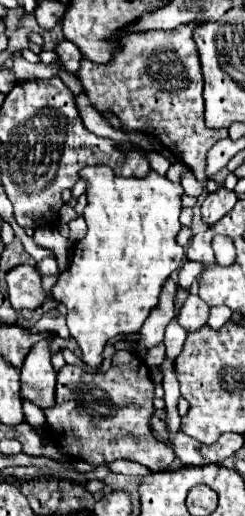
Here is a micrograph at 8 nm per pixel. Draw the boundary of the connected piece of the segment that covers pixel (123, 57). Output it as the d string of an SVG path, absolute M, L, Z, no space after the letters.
M197 22L183 24L175 30L127 34L119 42L121 50L117 50L107 64L95 64L81 58L77 78L99 112L111 110L121 118L125 130L139 130L159 140L175 154L177 160L191 168L203 186L209 186L213 180L205 176L205 156L217 140L227 138L227 130L205 126L203 76L197 48L191 38L195 24Z

